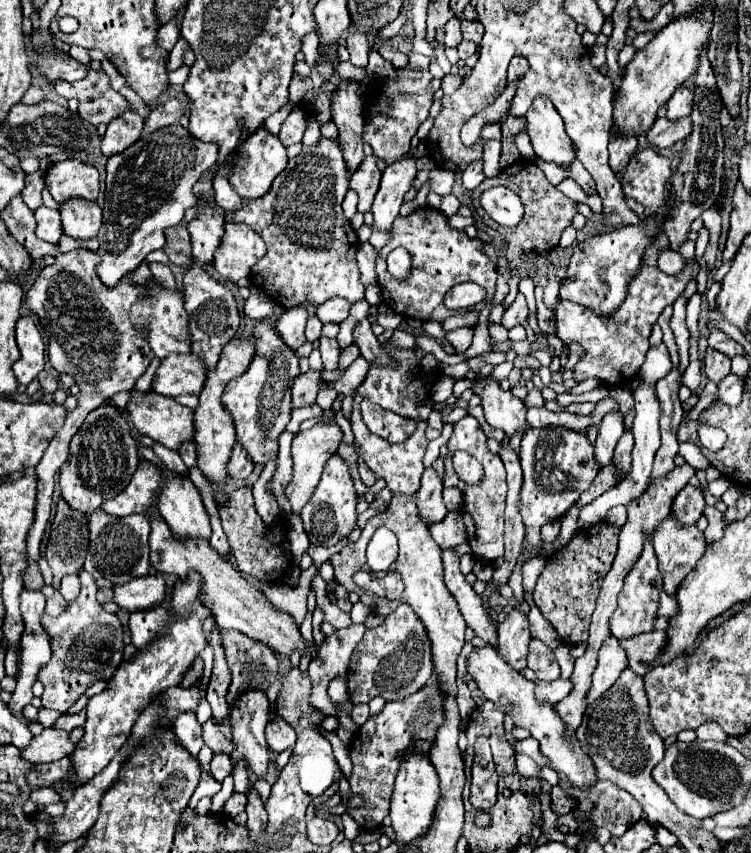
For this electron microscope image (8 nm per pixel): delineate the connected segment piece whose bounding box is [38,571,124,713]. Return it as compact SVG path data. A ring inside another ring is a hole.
M80 571L78 577L80 595L70 601L58 617L50 617L46 613L40 617L40 623L48 633L52 645L52 659L38 671L38 679L44 685L42 707L56 709L60 713L66 713L94 681L108 681L122 663L124 655L124 629L120 619L114 613L106 613L96 601L98 587L90 573Z

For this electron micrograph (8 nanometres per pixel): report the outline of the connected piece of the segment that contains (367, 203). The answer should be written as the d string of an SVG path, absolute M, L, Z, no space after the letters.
M366 157L362 161L362 165L358 167L358 173L354 173L354 177L350 177L350 189L358 193L358 211L366 213L371 211L374 197L378 191L380 177L380 169L376 167L376 157Z

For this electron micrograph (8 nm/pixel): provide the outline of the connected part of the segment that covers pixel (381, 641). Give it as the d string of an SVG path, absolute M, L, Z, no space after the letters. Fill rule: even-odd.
M398 605L384 623L364 633L358 649L354 649L348 667L348 695L352 703L368 703L372 697L384 697L386 701L404 699L420 691L432 675L430 643L414 617L410 605Z

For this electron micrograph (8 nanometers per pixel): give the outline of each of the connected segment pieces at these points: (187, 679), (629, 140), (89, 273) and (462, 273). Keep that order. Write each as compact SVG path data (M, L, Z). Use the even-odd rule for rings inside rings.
M198 657L198 661L194 661L194 665L186 671L186 675L184 675L180 687L188 689L190 685L196 685L196 683L202 679L202 669L204 669L204 663L202 663L202 659Z
M612 137L610 145L608 145L608 151L610 151L608 165L610 165L610 169L614 173L624 171L628 161L636 153L636 147L638 147L638 139L634 139L634 137Z
M76 249L70 253L62 253L56 257L54 265L44 267L38 273L34 285L26 293L26 305L32 313L38 315L38 321L48 337L48 359L52 367L60 373L74 377L76 385L80 387L80 393L76 395L78 407L68 413L62 429L54 435L44 457L36 465L38 501L36 519L28 533L28 569L24 579L24 585L30 585L30 589L40 589L44 585L42 575L36 567L36 559L40 557L40 541L50 519L54 481L60 467L68 459L70 439L76 435L90 411L98 409L98 405L102 405L118 391L134 389L136 379L148 369L150 361L154 359L146 337L138 333L128 319L130 307L140 297L144 297L144 287L130 283L130 275L126 275L114 289L106 289L106 285L102 285L98 281L98 275L94 273L96 265L98 253L94 251Z
M422 207L408 217L394 219L390 245L386 245L382 253L378 253L376 271L378 271L380 289L382 289L382 299L392 311L404 317L414 317L420 321L438 321L438 323L454 315L454 311L446 309L442 301L448 289L464 281L478 283L480 287L486 289L486 299L472 309L482 311L484 305L492 301L496 279L498 279L494 261L490 261L490 257L484 253L484 243L478 239L470 239L464 231L450 229L448 217L444 217L440 211L430 207ZM396 247L404 247L412 257L412 269L406 279L394 279L386 269L386 257Z

